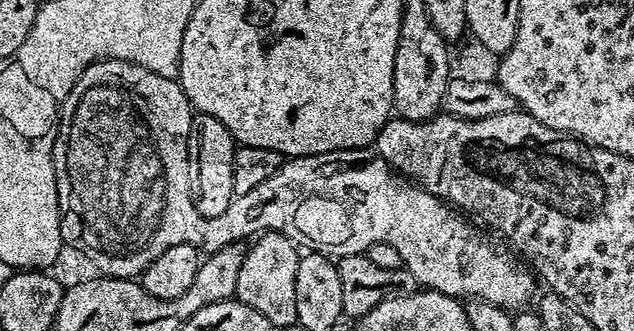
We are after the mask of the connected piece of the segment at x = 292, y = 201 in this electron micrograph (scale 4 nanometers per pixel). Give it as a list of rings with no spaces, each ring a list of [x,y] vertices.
[[[105,58],[99,62],[90,63],[82,72],[80,79],[74,84],[74,88],[66,96],[66,100],[58,111],[56,143],[52,145],[52,163],[54,164],[56,187],[58,188],[58,204],[60,205],[60,236],[65,247],[77,246],[84,253],[85,260],[93,262],[100,269],[97,271],[101,275],[109,278],[135,279],[138,274],[138,267],[143,268],[154,264],[154,260],[158,260],[158,256],[162,256],[162,252],[166,252],[166,248],[174,248],[174,244],[189,242],[201,252],[215,252],[231,242],[241,242],[251,239],[261,232],[278,230],[281,234],[286,235],[291,242],[296,243],[297,247],[308,252],[325,254],[333,260],[355,254],[367,254],[368,249],[374,244],[390,244],[397,250],[398,256],[402,256],[403,269],[409,270],[419,280],[421,287],[448,294],[451,298],[461,300],[481,298],[503,310],[519,312],[531,303],[528,301],[531,300],[532,293],[534,293],[533,298],[537,293],[537,279],[534,277],[533,271],[523,261],[517,260],[507,249],[504,249],[505,251],[499,250],[490,239],[483,238],[475,230],[477,227],[461,211],[453,208],[443,198],[434,196],[428,190],[423,190],[415,182],[405,178],[404,175],[396,173],[383,158],[372,156],[368,162],[369,151],[367,149],[339,150],[338,152],[326,152],[305,158],[287,159],[284,165],[280,167],[280,171],[274,176],[270,176],[270,180],[262,180],[262,184],[258,184],[258,188],[232,197],[229,206],[218,216],[198,217],[194,208],[194,200],[190,196],[190,176],[188,175],[188,137],[190,136],[193,113],[194,107],[188,101],[177,79],[158,76],[158,72],[150,72],[138,64],[130,64],[113,58]]]

